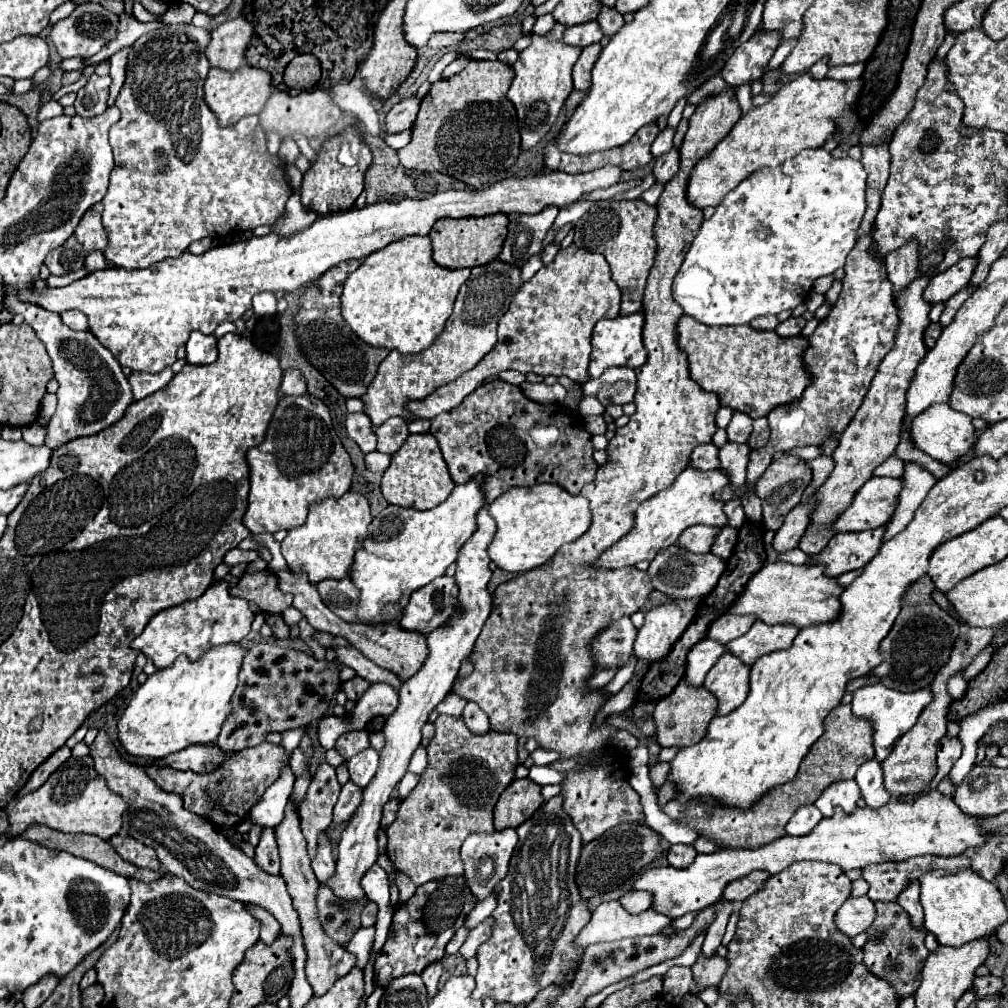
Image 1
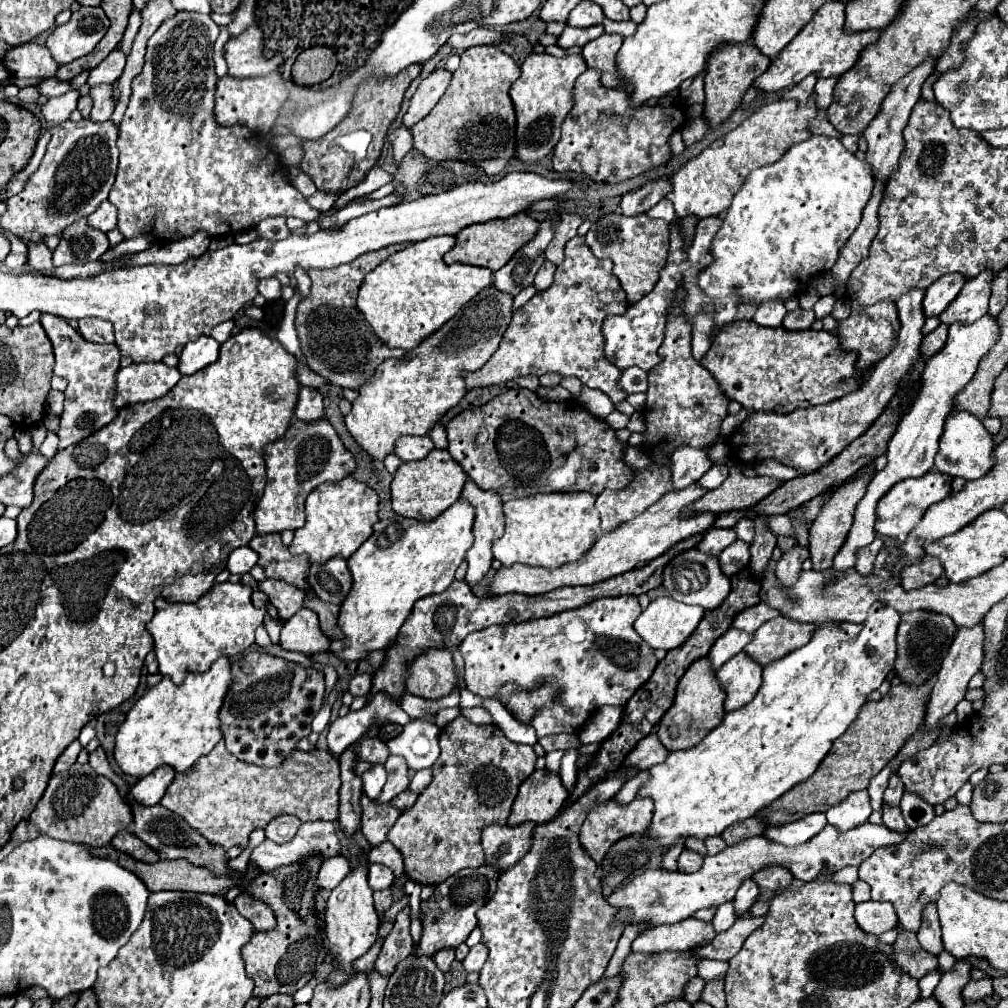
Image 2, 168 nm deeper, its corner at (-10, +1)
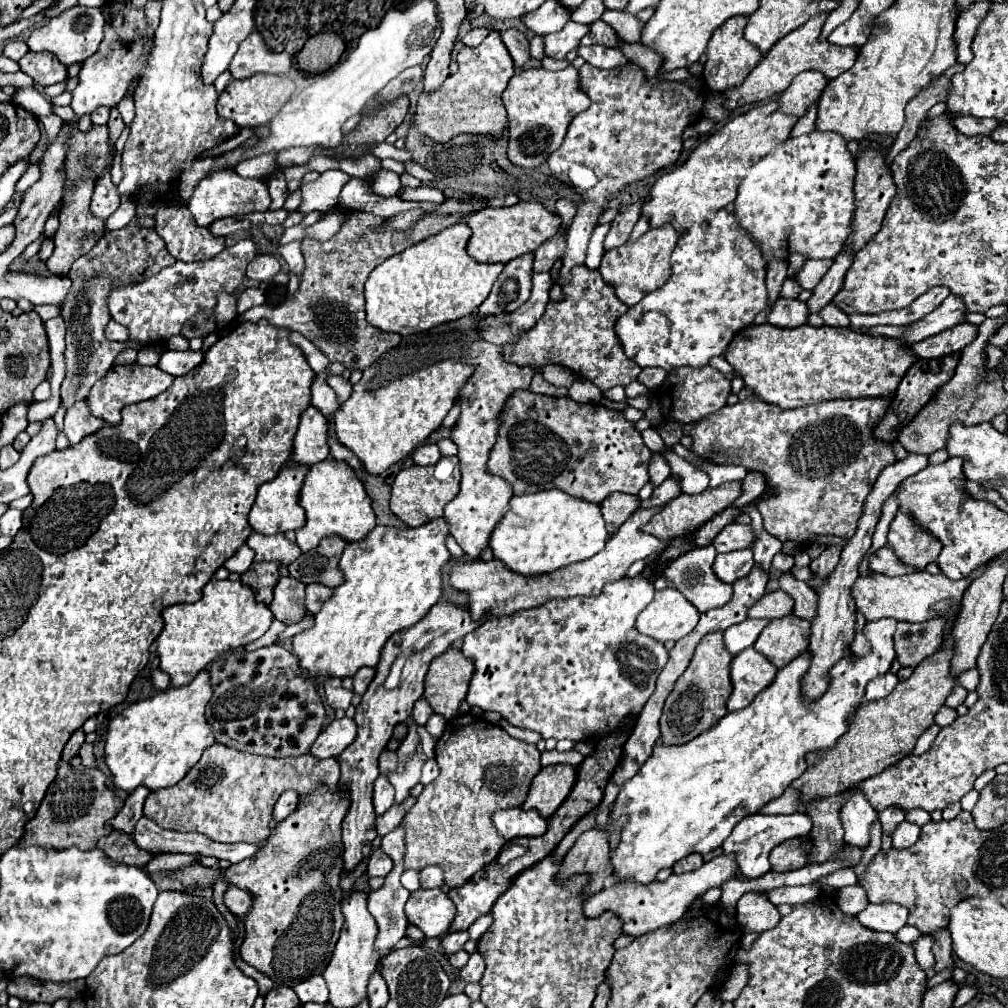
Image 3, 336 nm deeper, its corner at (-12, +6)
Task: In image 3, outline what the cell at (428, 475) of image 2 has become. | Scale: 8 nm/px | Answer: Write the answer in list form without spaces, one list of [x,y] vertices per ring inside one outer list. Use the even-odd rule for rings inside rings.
[[[450,456],[452,464],[454,464],[454,474],[440,482],[434,478],[434,466],[410,466],[404,468],[396,474],[394,484],[392,484],[392,498],[390,498],[390,510],[402,520],[406,522],[406,526],[422,526],[434,518],[444,516],[444,506],[458,494],[460,488],[460,460],[458,456]]]

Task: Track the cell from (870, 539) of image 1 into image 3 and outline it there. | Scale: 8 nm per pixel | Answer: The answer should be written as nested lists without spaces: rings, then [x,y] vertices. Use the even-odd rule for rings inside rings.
[[[884,546],[876,554],[870,554],[870,570],[886,574],[886,576],[902,576],[912,572],[912,568],[900,564],[900,560],[894,556],[890,546]]]

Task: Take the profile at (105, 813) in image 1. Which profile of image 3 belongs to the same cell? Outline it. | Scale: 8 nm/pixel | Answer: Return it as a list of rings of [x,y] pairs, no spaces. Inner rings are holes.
[[[60,762],[58,776],[46,790],[46,796],[36,812],[36,816],[26,824],[26,832],[20,840],[20,846],[38,844],[44,848],[82,848],[90,850],[96,846],[98,838],[112,832],[108,824],[110,818],[118,814],[122,800],[112,788],[106,786],[106,776],[98,768],[70,766]]]

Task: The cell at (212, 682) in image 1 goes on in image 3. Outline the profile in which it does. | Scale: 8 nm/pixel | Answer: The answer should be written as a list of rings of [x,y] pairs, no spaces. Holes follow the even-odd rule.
[[[202,670],[198,678],[180,688],[166,688],[148,700],[132,702],[108,724],[106,732],[106,764],[114,776],[114,784],[126,792],[144,784],[160,790],[182,780],[188,770],[198,764],[202,752],[214,744],[212,726],[206,720],[206,704],[212,698],[210,672]]]

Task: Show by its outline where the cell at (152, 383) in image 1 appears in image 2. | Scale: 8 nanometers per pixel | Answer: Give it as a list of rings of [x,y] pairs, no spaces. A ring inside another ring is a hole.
[[[132,363],[116,373],[116,389],[112,403],[122,409],[132,403],[144,403],[164,397],[180,379],[176,367],[158,363]]]

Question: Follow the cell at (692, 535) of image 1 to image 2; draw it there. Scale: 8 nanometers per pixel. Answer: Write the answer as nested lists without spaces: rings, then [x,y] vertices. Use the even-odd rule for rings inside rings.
[[[710,529],[704,533],[704,539],[700,541],[698,549],[702,553],[708,553],[708,555],[714,555],[718,557],[730,543],[734,543],[738,537],[734,533],[734,529]]]

